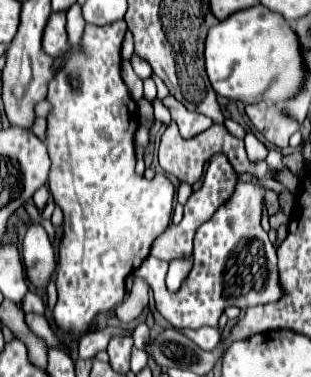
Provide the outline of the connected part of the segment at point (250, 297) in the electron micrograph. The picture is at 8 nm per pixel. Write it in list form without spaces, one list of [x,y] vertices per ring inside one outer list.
[[[255,183],[237,185],[233,197],[209,219],[195,235],[193,269],[183,281],[181,289],[173,295],[165,289],[168,263],[151,255],[135,271],[143,277],[155,293],[157,311],[177,329],[189,327],[215,327],[219,329],[219,317],[227,305],[249,307],[259,303],[271,303],[281,297],[277,285],[277,255],[267,233],[261,227],[263,215],[263,187]]]

